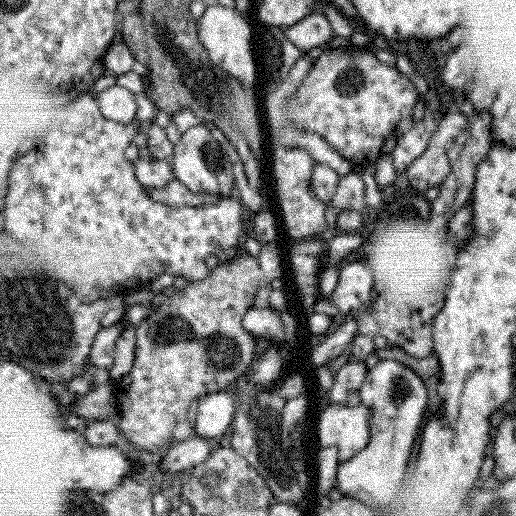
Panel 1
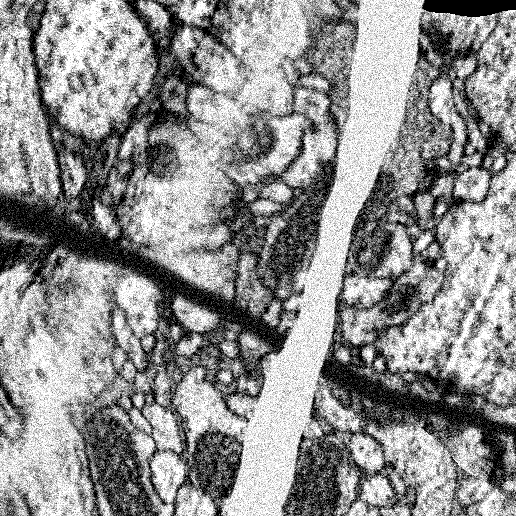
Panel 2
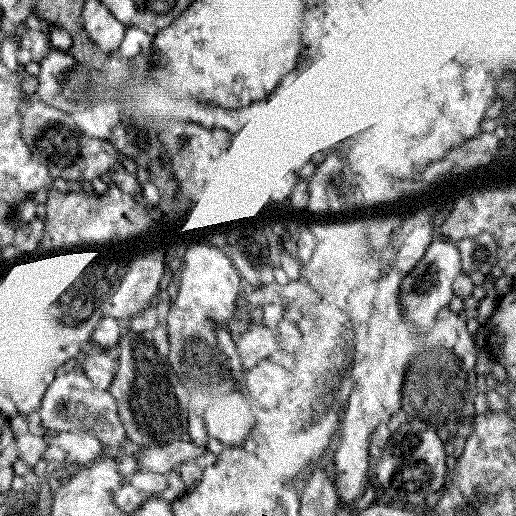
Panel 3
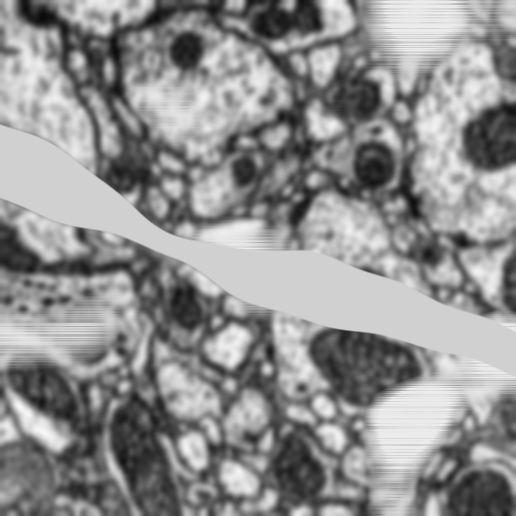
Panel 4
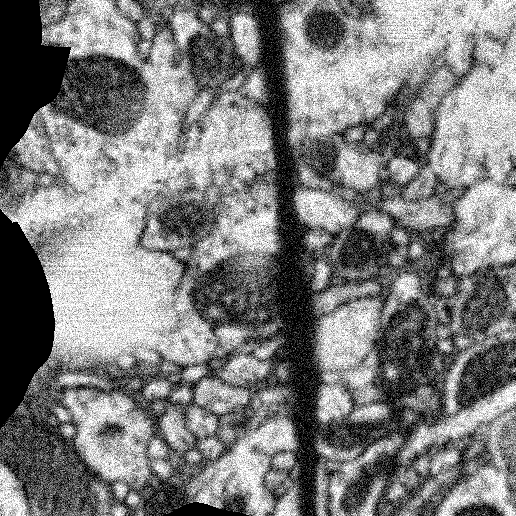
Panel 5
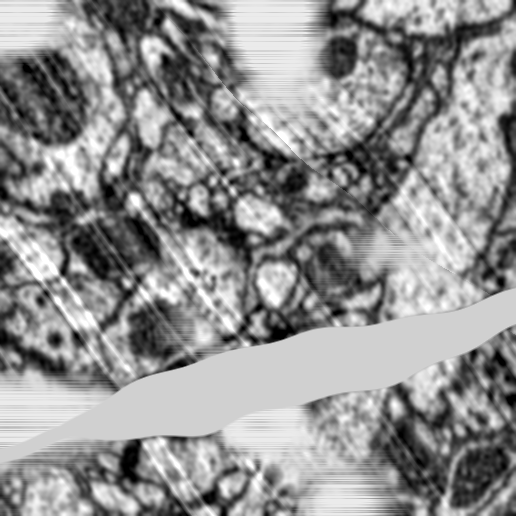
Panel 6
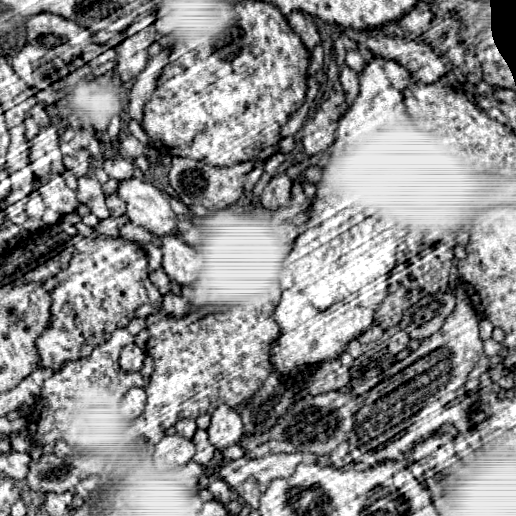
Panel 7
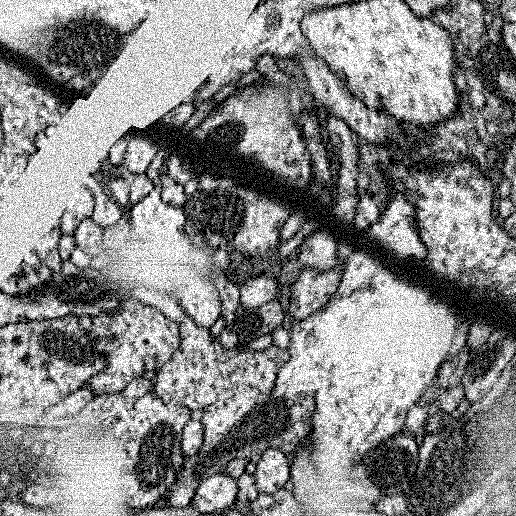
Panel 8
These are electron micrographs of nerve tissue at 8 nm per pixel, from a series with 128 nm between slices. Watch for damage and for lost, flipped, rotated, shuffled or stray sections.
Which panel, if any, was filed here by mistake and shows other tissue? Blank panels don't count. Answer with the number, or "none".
none

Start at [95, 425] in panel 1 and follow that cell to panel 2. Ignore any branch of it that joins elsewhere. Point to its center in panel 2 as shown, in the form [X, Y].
[470, 490]

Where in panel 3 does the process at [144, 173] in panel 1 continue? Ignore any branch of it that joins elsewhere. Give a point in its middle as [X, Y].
[53, 138]

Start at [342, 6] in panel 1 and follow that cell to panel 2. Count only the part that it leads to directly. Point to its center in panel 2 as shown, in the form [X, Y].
[158, 20]

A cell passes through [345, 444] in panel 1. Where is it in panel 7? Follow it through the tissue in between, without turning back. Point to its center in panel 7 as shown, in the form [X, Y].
[227, 429]

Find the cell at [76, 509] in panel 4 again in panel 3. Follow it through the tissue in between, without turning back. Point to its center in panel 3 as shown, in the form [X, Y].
[377, 446]

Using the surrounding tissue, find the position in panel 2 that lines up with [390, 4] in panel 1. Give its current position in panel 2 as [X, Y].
[119, 77]

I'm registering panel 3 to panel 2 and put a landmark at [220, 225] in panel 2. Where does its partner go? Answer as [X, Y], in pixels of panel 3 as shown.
[176, 81]

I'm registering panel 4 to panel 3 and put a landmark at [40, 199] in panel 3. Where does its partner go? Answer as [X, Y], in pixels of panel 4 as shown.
[393, 212]

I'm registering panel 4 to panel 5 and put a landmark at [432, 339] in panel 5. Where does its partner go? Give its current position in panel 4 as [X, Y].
[120, 383]

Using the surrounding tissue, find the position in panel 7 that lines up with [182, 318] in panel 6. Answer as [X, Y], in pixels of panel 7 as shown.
[88, 310]

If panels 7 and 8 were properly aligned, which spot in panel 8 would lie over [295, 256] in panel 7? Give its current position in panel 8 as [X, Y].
[311, 317]

